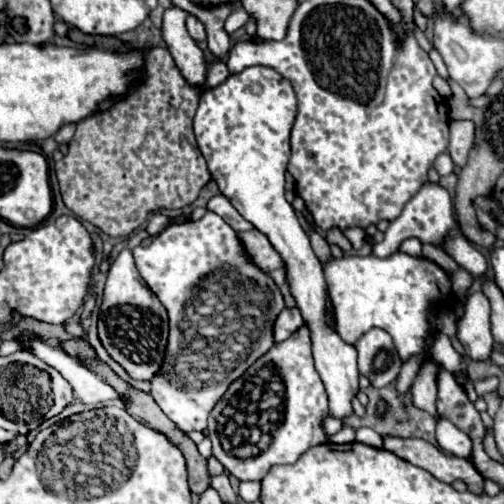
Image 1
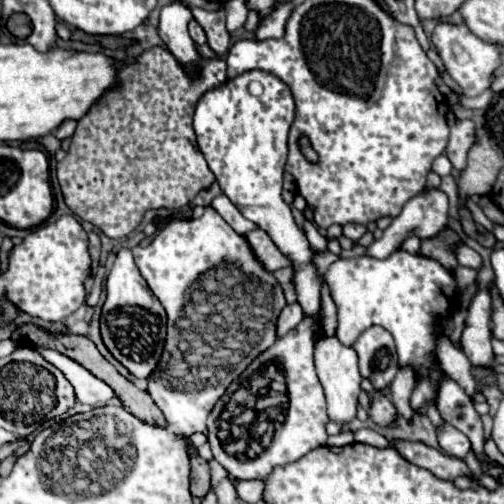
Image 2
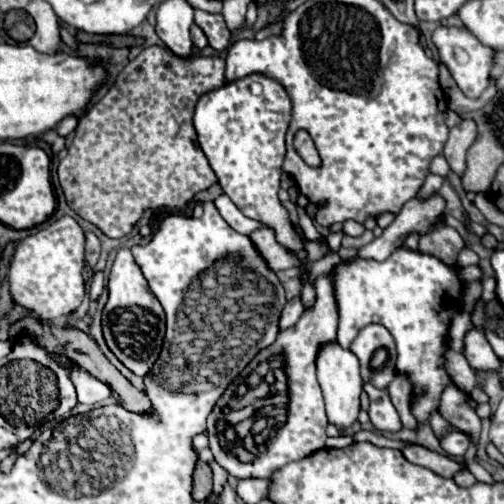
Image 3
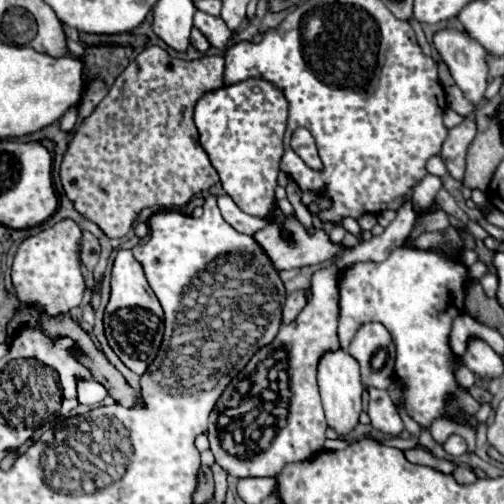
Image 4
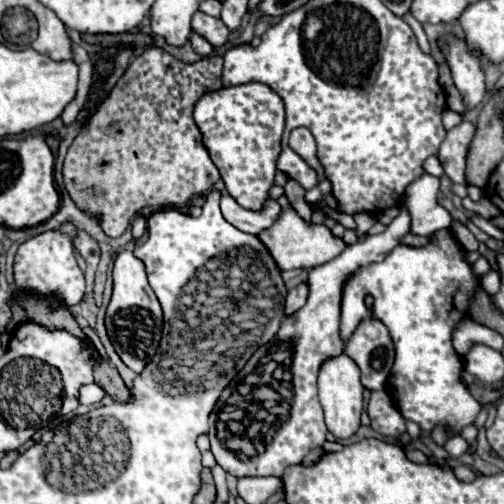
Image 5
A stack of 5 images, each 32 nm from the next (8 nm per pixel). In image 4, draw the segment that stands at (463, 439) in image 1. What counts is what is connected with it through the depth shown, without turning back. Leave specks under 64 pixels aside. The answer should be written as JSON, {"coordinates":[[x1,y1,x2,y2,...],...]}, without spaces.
{"coordinates":[[452,434,448,436,448,440,442,444,444,450,450,454,450,456,462,456,466,452,466,440,458,434]]}

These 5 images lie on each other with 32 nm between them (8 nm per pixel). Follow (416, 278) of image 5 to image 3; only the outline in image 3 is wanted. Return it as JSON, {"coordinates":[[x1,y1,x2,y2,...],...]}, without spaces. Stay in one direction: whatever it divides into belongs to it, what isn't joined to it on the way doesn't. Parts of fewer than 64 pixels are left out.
{"coordinates":[[398,248,386,258,384,262,378,260,346,260,338,262,330,270,330,280,334,286,334,298,338,304,338,342,346,348,354,342,358,332,368,326,368,324,382,324,388,328,388,332,394,336,396,348,398,348,398,370,408,372,410,380,414,384,414,392,420,392,424,388,424,394,418,398,418,402,412,406,412,414,416,420,426,422,430,418,430,412,438,410,438,400,440,392,444,390,446,384,450,384,450,376,446,374,444,360,442,360,442,344,448,336,448,326,450,318,454,316,454,302,460,300,462,294,462,284,458,280,458,272,452,266,442,264,438,258,422,254,422,252,412,252,408,248]]}

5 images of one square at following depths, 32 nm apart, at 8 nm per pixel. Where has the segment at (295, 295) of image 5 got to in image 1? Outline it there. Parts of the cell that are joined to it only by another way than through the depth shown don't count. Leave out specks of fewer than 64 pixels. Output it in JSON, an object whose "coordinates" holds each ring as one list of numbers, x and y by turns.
{"coordinates":[[284,308,284,310,278,314,276,322,274,322,274,342,276,342,276,344,284,342,284,340,290,338,298,328,302,328,302,324,304,324,304,320,302,320,298,308,292,308,292,310]]}

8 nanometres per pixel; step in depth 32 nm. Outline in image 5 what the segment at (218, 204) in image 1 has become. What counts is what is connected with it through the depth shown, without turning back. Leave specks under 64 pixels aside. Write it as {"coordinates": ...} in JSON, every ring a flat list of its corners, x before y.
{"coordinates":[[222,194,220,198,220,210,222,216,238,230,248,232,248,234,258,234,264,228,270,228,276,218,280,216,280,204,276,200,268,202,268,208,264,208,264,212,248,212,244,208,240,208,236,204,236,200,228,194]]}

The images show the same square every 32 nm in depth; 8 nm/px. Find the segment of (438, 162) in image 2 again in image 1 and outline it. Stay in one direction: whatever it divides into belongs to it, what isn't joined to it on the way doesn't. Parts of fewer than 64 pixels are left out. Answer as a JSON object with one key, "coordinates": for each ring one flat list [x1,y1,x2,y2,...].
{"coordinates":[[440,154,436,160,434,160,434,168,438,170,438,174,440,176,448,176,448,174,452,174,454,172,454,162,452,162,452,158,450,158,450,154]]}

